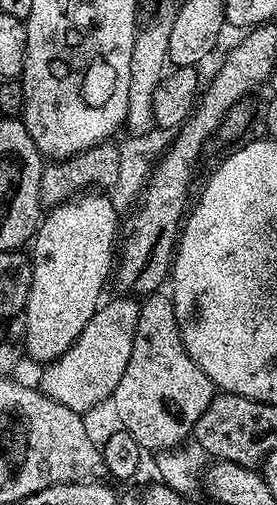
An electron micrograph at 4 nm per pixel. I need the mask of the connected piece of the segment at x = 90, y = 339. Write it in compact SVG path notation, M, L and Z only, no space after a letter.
M128 295L117 296L117 301L101 304L90 323L78 335L78 339L70 346L57 361L49 361L43 366L44 374L40 377L38 388L50 399L62 403L70 411L81 415L88 415L91 409L96 409L100 404L107 402L118 387L118 379L122 379L122 371L126 371L126 363L130 363L130 351L134 347L134 331L138 327L138 311L140 301Z

